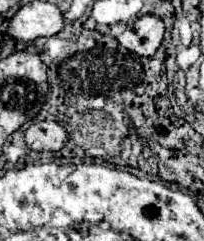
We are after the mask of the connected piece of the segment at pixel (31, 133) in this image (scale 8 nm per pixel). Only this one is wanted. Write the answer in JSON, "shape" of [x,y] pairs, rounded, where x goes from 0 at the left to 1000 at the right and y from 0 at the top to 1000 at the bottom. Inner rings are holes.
{"shape":[[[221,498],[191,515],[162,515],[123,539],[123,589],[152,622],[299,622],[309,589],[328,581],[328,548],[299,515]]]}

